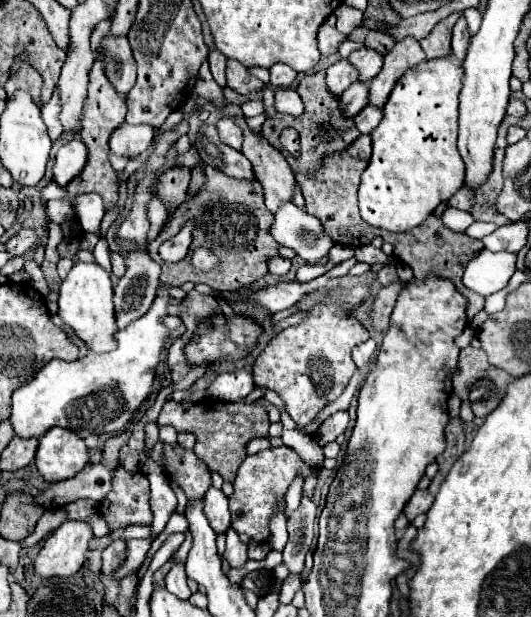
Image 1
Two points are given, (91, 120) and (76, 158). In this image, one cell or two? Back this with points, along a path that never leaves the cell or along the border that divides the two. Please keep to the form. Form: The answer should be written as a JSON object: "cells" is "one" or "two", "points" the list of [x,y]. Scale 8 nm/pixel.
{"cells":"two","points":[[66,187],[74,177],[77,177],[82,172],[88,158],[87,147],[78,137]]}

